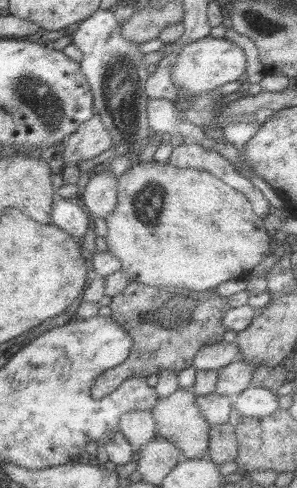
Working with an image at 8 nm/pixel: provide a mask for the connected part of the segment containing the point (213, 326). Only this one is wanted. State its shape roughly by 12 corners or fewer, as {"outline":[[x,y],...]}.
{"outline":[[129,282],[109,317],[133,341],[90,396],[190,367],[222,340],[227,298]]}

